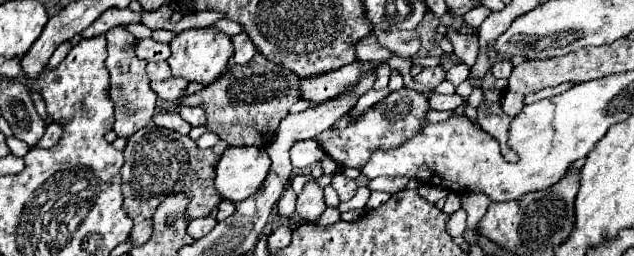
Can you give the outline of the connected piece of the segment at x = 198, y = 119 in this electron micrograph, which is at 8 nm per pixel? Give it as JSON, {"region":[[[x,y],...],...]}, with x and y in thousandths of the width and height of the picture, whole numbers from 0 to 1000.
{"region":[[[285,418],[282,449],[285,449],[301,496],[323,488],[323,434],[314,426],[314,418]]]}

